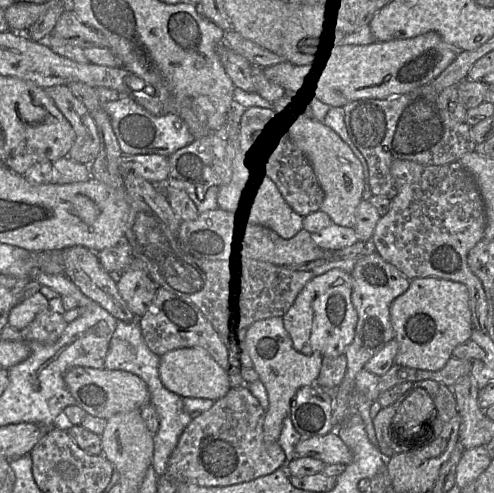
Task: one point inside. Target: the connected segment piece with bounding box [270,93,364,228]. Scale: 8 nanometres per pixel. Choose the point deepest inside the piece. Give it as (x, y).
(340, 174)

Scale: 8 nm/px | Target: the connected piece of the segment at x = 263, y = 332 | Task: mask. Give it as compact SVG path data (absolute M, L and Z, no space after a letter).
M281 317L269 318L257 324L251 330L247 344L259 380L265 386L268 394L269 408L263 425L263 439L268 444L277 442L283 420L290 414L291 402L296 392L302 387L316 384L323 355L314 353L306 356L296 351Z

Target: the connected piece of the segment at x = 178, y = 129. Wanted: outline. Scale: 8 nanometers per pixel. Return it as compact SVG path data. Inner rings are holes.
M121 97L102 105L108 114L123 155L157 154L169 157L189 145L195 138L186 123L177 115L154 116L130 97Z

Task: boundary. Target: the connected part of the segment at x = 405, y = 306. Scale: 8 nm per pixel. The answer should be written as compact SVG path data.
M439 278L410 280L408 290L392 302L390 319L398 343L395 364L432 372L446 365L453 349L470 340L474 329L468 288L460 282Z

